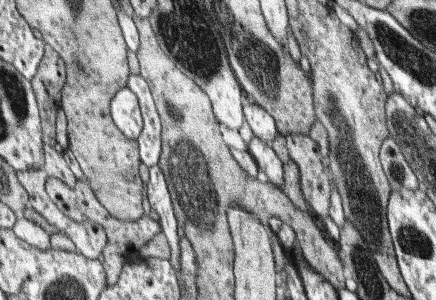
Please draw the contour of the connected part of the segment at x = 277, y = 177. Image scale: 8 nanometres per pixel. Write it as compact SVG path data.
M254 135L247 150L257 162L260 172L264 172L268 176L268 182L272 182L278 189L282 189L284 186L284 162L279 159L271 144Z

